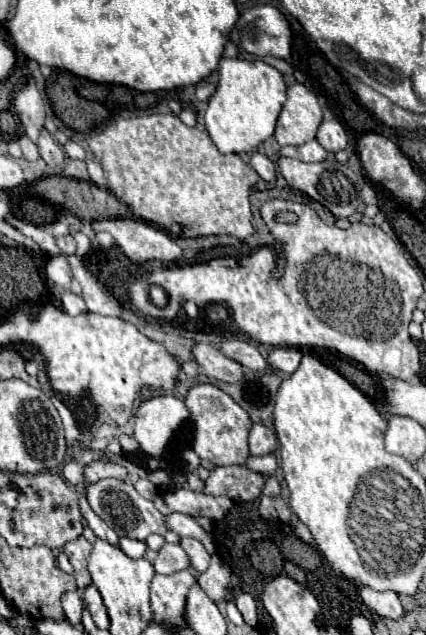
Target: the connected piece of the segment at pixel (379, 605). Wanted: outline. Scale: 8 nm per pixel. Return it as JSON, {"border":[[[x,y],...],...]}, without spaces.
{"border":[[[362,587],[360,597],[364,605],[368,605],[380,617],[400,619],[404,615],[404,607],[394,591],[374,591],[370,587]]]}

